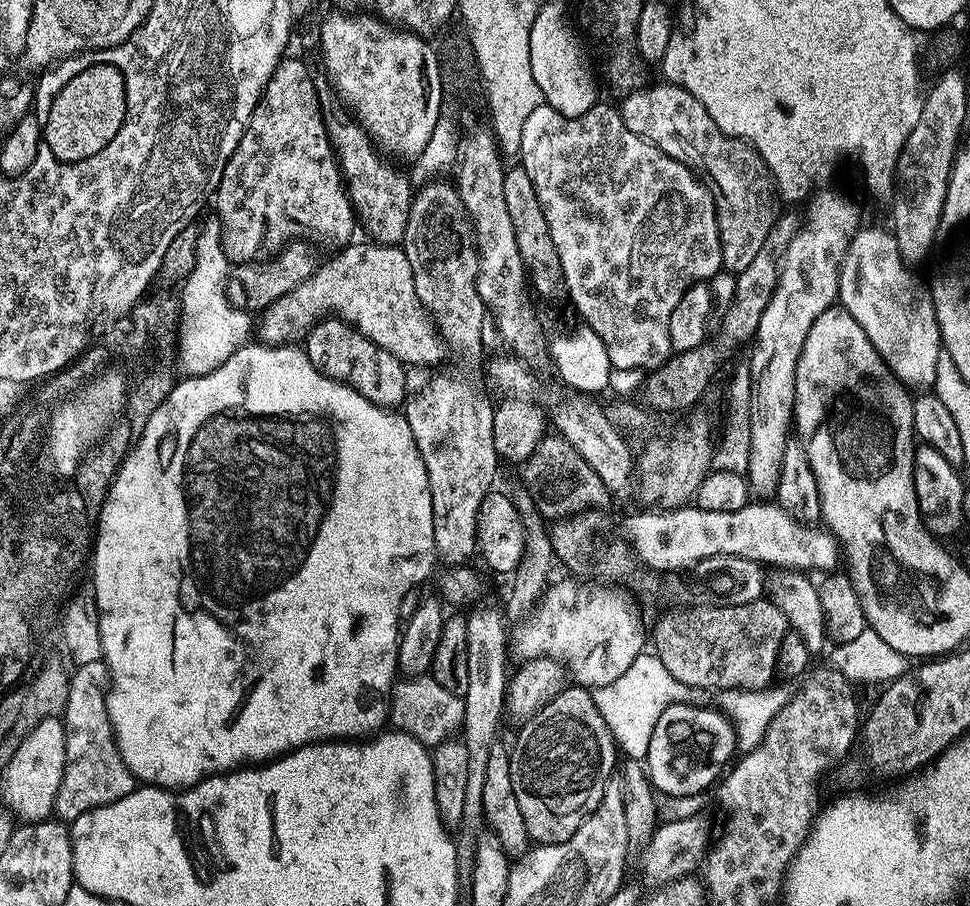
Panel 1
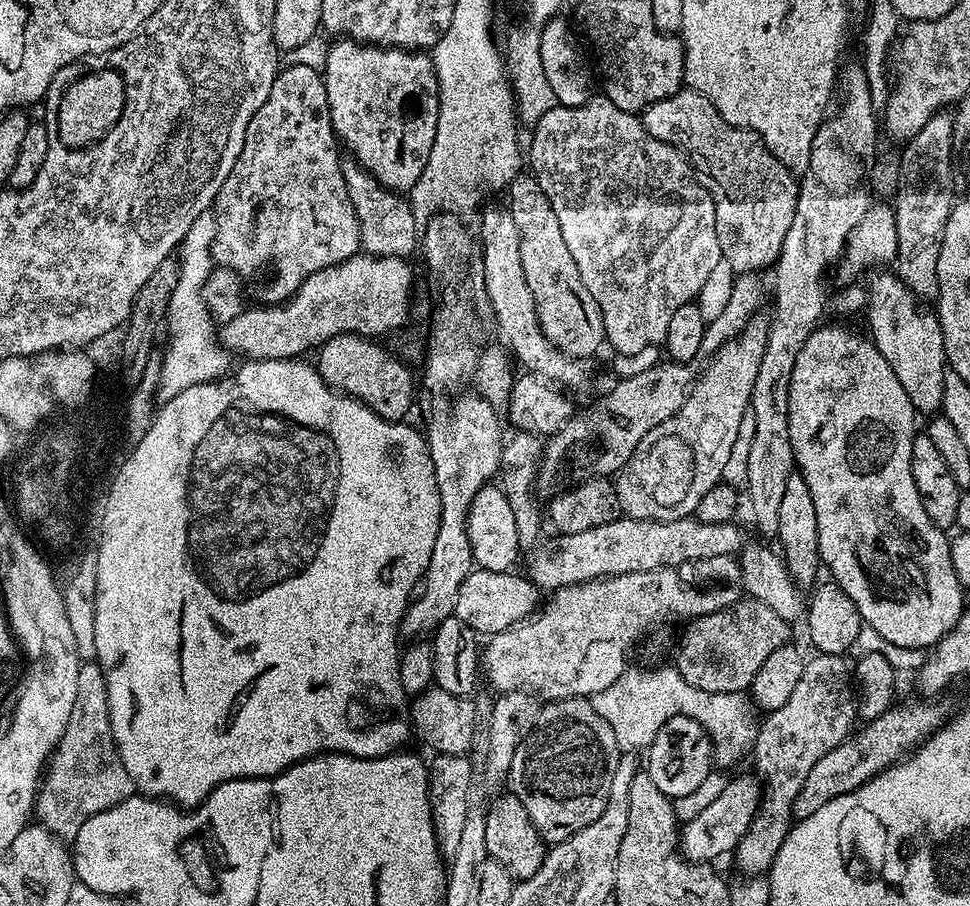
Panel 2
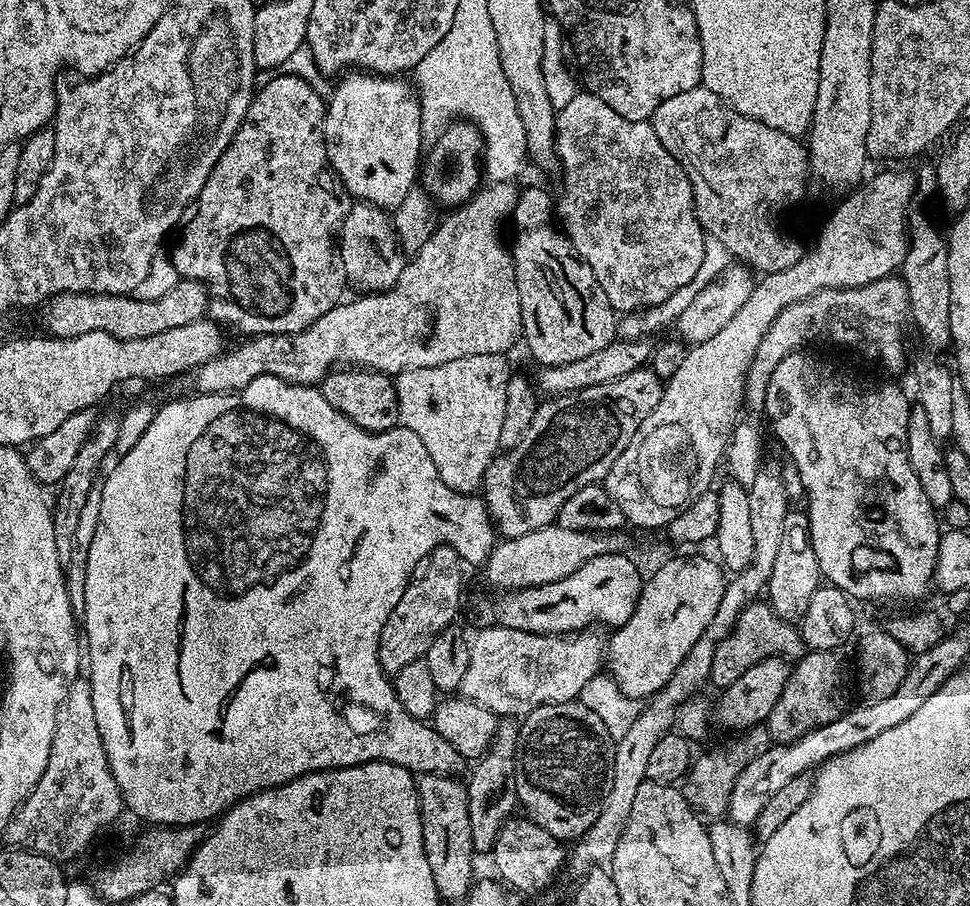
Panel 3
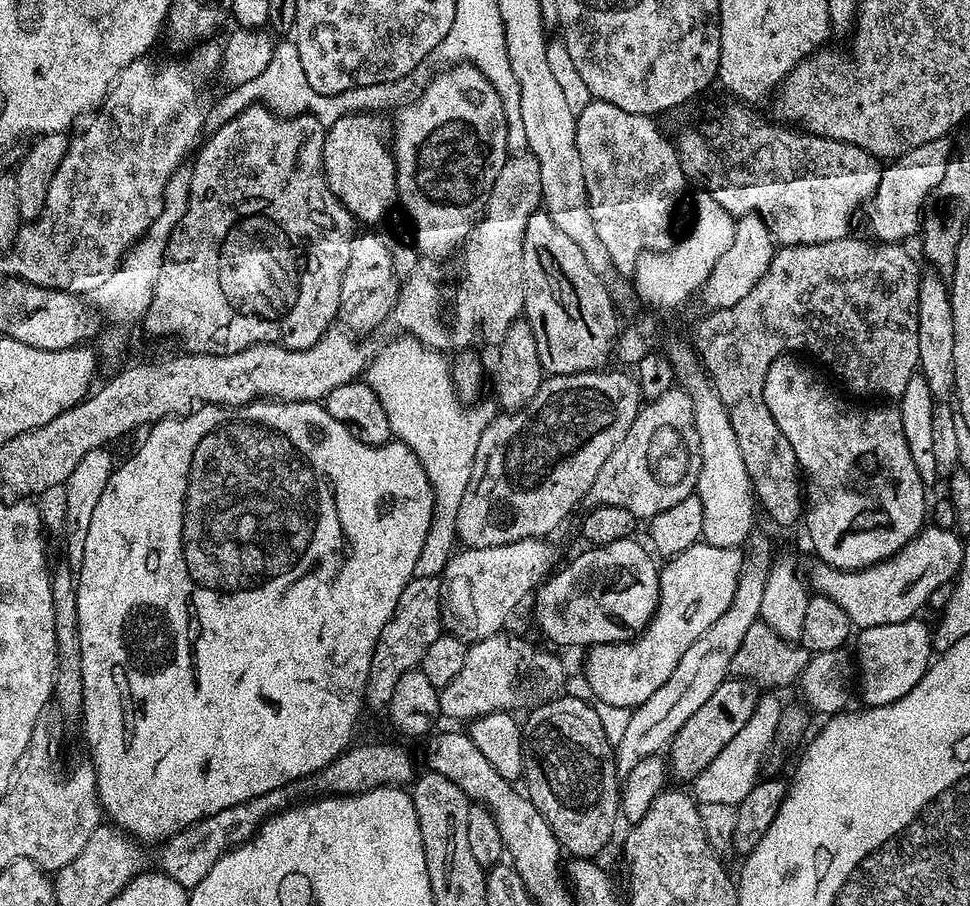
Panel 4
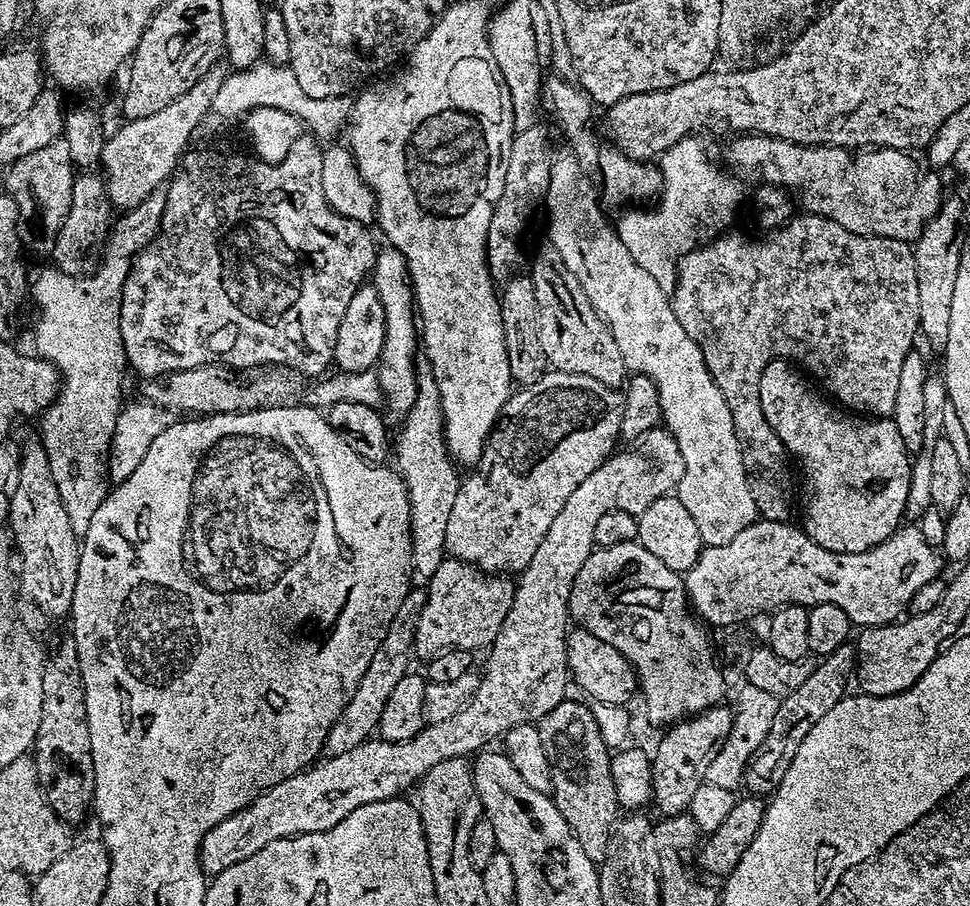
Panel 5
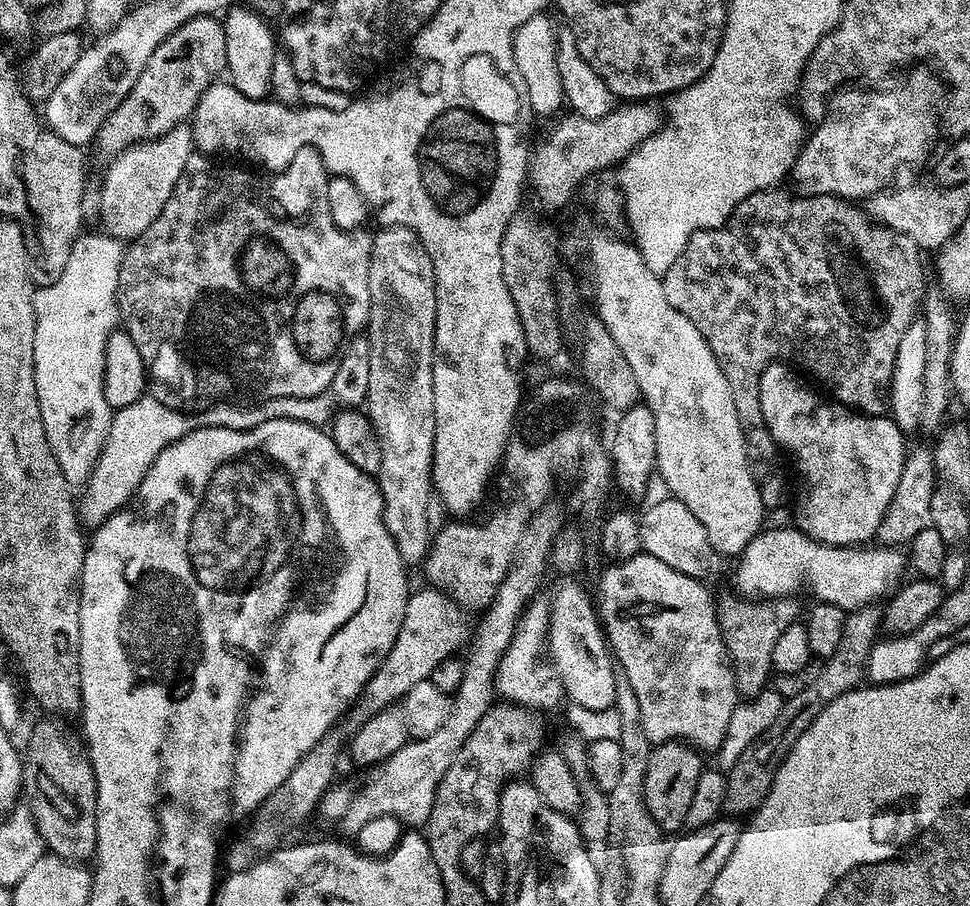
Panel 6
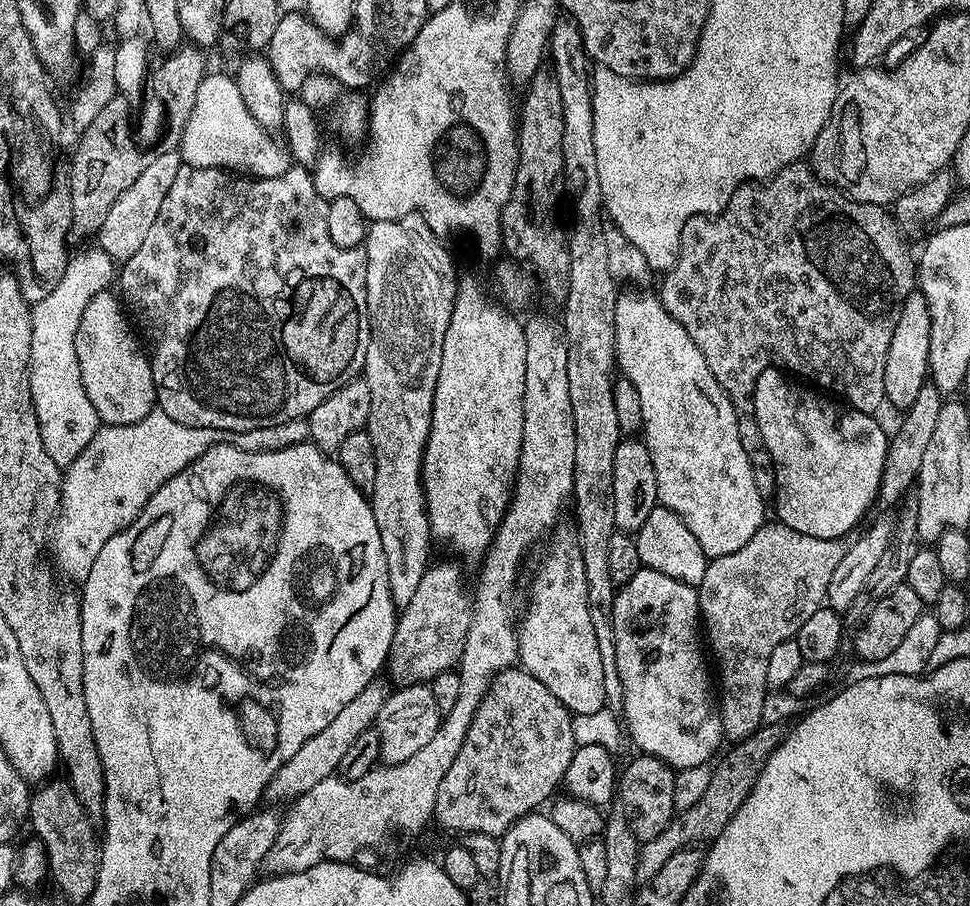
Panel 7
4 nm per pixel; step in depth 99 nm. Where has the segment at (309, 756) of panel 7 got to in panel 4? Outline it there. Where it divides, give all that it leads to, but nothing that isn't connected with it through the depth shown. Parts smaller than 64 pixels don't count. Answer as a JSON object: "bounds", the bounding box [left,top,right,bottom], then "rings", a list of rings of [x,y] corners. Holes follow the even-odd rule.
{"bounds":[442,538,556,642],"rings":[[[544,538],[519,540],[506,546],[489,548],[464,548],[453,554],[442,573],[442,624],[451,635],[465,642],[490,638],[505,631],[508,619],[524,599],[531,597],[536,589],[552,575],[556,564],[556,548]]]}

